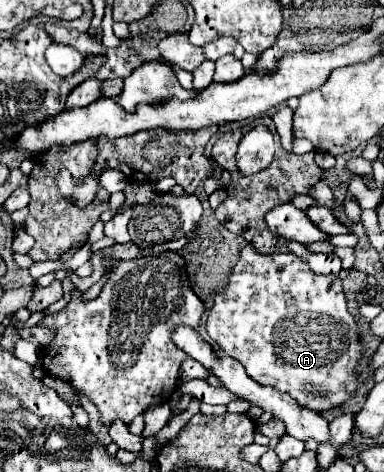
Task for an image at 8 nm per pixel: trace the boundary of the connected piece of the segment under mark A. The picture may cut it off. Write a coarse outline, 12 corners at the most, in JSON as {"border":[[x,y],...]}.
{"border":[[247,244],[205,324],[325,412],[357,392],[343,282]]}

